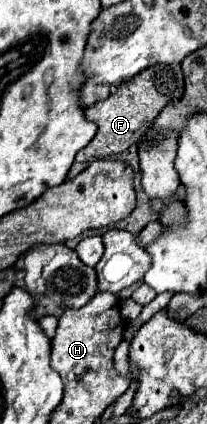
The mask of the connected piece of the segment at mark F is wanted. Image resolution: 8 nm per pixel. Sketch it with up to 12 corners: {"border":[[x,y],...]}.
{"border":[[180,64],[146,68],[84,110],[76,162],[124,152],[182,98]]}

